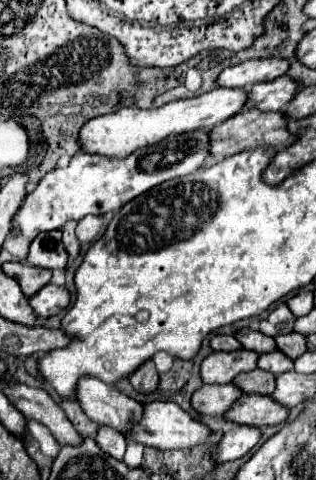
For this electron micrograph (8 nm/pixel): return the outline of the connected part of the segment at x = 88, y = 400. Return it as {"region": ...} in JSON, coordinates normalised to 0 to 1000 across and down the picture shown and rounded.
{"region":[[[259,785],[247,794],[247,840],[278,873],[361,890],[380,902],[399,902],[449,869],[449,844],[304,785]]]}

